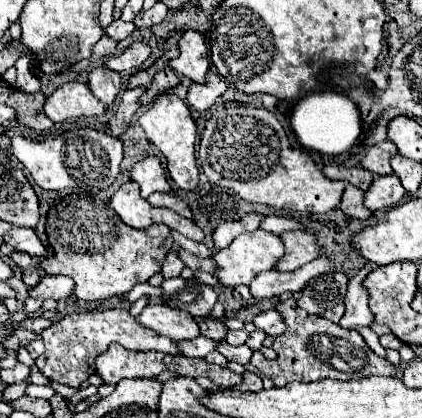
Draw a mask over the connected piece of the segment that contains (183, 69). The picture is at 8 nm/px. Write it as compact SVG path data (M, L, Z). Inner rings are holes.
M186 31L178 41L180 57L172 59L168 65L180 77L188 77L194 83L204 83L204 75L210 69L208 49L204 45L204 37L198 31Z

